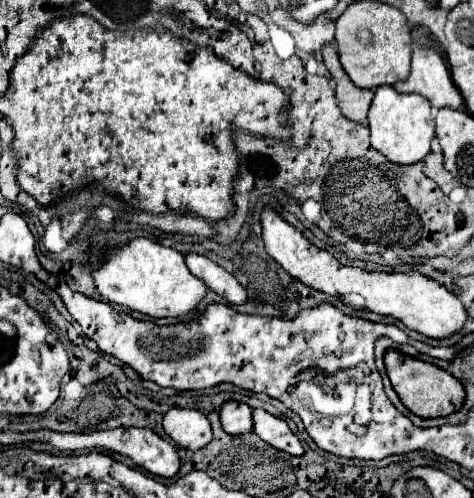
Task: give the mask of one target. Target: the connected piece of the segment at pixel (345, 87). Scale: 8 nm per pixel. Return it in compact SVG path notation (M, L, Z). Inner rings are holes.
M325 43L325 47L321 49L323 55L323 63L329 69L331 77L335 79L335 97L339 103L341 113L355 123L367 123L367 109L371 105L373 99L373 91L371 89L361 89L355 87L355 83L351 83L351 79L347 77L347 73L343 71L339 57L335 53L335 47L331 43Z

